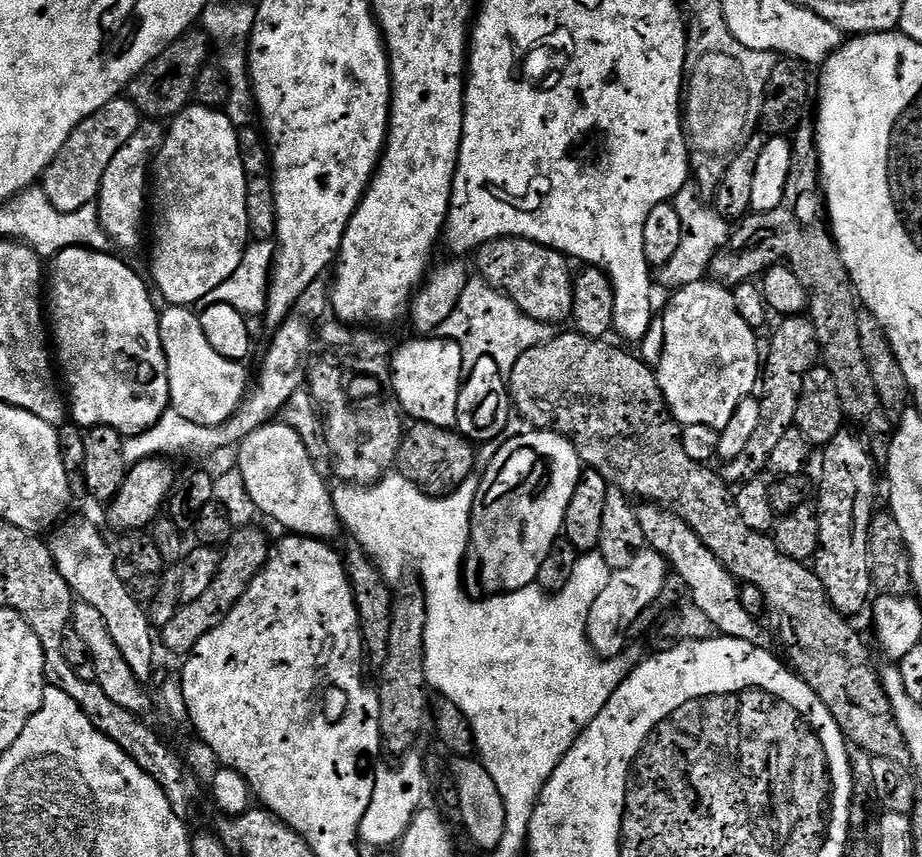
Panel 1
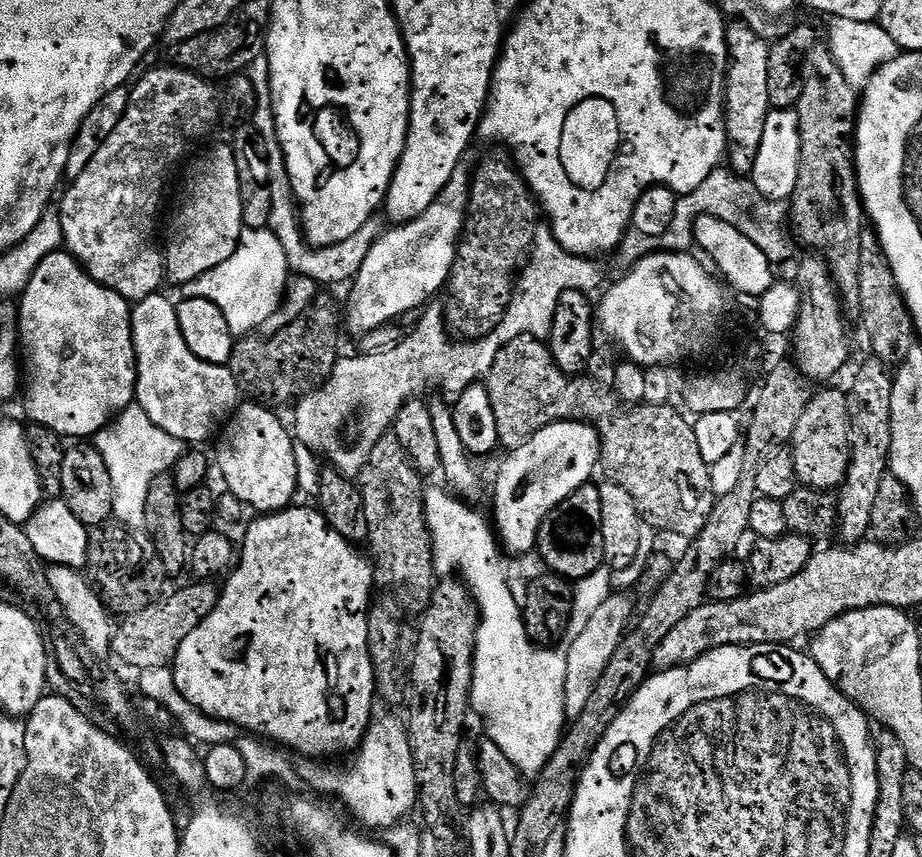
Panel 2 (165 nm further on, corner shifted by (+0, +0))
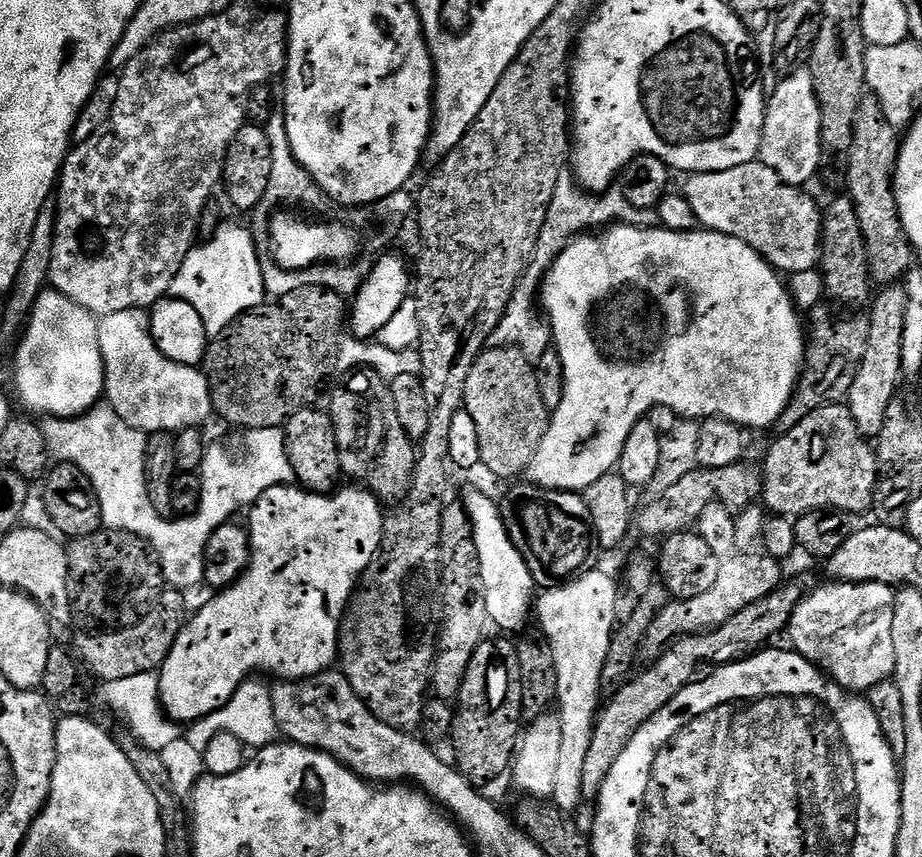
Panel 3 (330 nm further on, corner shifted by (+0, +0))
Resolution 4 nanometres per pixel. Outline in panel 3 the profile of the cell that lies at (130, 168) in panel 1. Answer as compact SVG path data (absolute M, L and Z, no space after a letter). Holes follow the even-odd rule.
M233 3L226 12L196 20L193 24L183 24L180 28L171 28L163 32L150 46L146 46L119 73L118 102L110 110L110 118L86 142L76 144L68 153L58 181L58 207L56 209L56 233L54 234L54 254L50 258L51 287L66 294L78 306L95 312L103 318L131 308L151 309L153 304L165 299L171 290L171 283L182 269L187 255L197 243L196 231L200 228L200 219L204 216L204 207L208 199L221 187L224 178L226 150L234 142L234 134L243 128L248 114L248 95L259 84L272 84L283 77L288 66L288 17L280 12L255 12L248 4Z

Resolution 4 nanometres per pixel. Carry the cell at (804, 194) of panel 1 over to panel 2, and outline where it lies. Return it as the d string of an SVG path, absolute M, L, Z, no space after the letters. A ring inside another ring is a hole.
M817 43L814 50L810 50L810 62L806 62L806 82L802 86L802 98L798 98L794 111L798 114L798 126L800 127L800 137L802 138L802 158L798 166L798 186L794 190L790 201L790 224L796 227L794 236L801 245L804 244L808 248L817 248L819 255L826 261L831 273L832 278L836 282L837 293L845 301L852 300L852 302L859 301L860 295L858 294L858 266L862 266L862 234L866 231L866 213L864 210L864 202L860 199L860 188L856 184L856 162L854 159L854 144L853 137L856 135L856 118L860 114L860 101L861 97L858 95L858 89L850 86L850 82L846 82L846 78L842 75L842 70L838 70L838 62L834 62L834 54L828 48L827 43Z

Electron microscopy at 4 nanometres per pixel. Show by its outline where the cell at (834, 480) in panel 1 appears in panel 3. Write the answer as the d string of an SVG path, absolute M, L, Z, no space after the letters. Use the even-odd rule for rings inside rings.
M903 283L881 287L871 301L871 308L872 312L867 313L870 338L866 342L866 358L862 358L858 378L854 378L854 386L850 386L846 401L858 430L865 438L880 435L882 422L886 422L886 410L890 408L890 402L897 399L896 387L902 381L902 325L906 319L906 290Z

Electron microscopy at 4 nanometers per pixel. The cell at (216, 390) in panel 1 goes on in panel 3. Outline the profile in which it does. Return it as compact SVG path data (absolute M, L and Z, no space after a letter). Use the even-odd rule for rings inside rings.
M131 308L115 312L100 320L98 342L102 346L104 359L104 396L106 403L131 428L139 432L151 434L168 432L175 434L183 428L200 428L208 419L213 419L212 395L208 379L204 377L199 367L191 368L185 364L174 362L158 350L152 337L152 321L149 313L143 308Z

